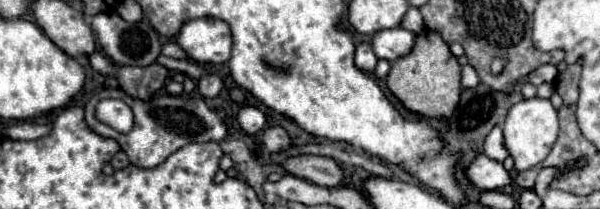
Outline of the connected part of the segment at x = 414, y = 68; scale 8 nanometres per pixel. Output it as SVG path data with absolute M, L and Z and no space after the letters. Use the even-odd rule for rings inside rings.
M424 30L414 44L414 50L398 58L386 80L388 90L410 110L426 118L450 118L460 102L460 64L456 56L450 52L448 44L440 38L440 34Z

